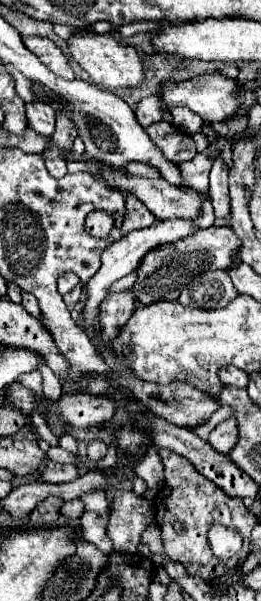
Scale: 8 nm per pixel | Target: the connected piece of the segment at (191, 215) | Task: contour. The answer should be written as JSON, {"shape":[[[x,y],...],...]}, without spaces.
{"shape":[[[104,171],[110,187],[134,193],[158,219],[196,219],[204,197],[194,189],[180,191],[164,179],[126,177],[122,171]]]}

